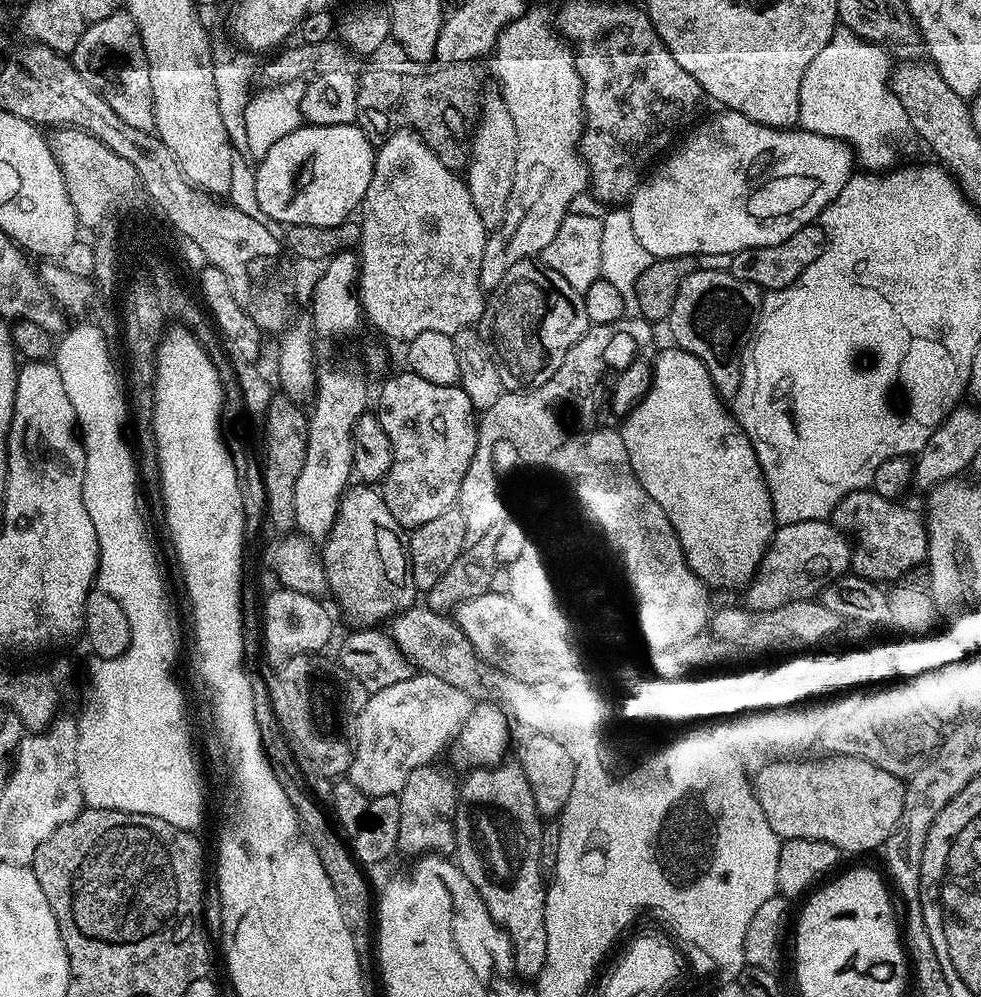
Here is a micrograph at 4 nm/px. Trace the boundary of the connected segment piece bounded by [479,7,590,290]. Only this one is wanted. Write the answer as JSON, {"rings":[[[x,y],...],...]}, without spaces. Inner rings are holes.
{"rings":[[[529,7],[523,15],[503,28],[496,40],[490,59],[492,70],[500,80],[499,95],[513,119],[517,133],[518,151],[515,155],[515,178],[511,188],[511,202],[504,214],[504,224],[499,231],[489,235],[482,254],[479,270],[480,286],[491,290],[498,286],[502,274],[514,263],[533,259],[543,253],[558,232],[558,226],[569,215],[572,200],[589,185],[588,168],[579,153],[580,136],[584,130],[584,84],[577,72],[576,58],[569,43],[550,22],[549,14],[542,8]]]}

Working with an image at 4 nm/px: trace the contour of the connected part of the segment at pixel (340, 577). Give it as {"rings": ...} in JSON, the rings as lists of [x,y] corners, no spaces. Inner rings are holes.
{"rings":[[[363,482],[353,483],[344,489],[344,497],[340,499],[338,514],[334,518],[334,526],[330,534],[322,542],[322,563],[327,589],[336,595],[340,608],[360,626],[376,626],[384,620],[391,621],[406,609],[417,603],[418,590],[412,581],[412,571],[408,568],[408,549],[402,529],[394,514],[386,510],[383,495],[375,487]]]}

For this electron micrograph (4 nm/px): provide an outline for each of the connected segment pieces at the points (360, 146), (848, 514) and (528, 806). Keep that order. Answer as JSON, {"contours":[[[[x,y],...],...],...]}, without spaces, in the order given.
{"contours":[[[[355,123],[301,126],[286,134],[286,138],[278,138],[278,142],[274,142],[274,146],[259,157],[257,164],[260,165],[255,165],[260,211],[269,221],[277,220],[283,226],[305,224],[336,228],[355,213],[352,212],[355,208],[357,211],[363,205],[375,161],[373,141]]],[[[865,486],[862,490],[846,494],[846,498],[842,498],[838,506],[832,508],[830,520],[841,532],[854,537],[851,571],[855,575],[877,582],[896,582],[907,577],[908,571],[914,566],[928,559],[928,525],[925,517],[921,513],[919,516],[912,508],[903,508],[895,499],[878,495],[871,487]]],[[[501,762],[491,768],[473,768],[458,788],[456,801],[456,843],[454,860],[460,865],[462,874],[470,878],[470,882],[478,890],[486,910],[490,910],[490,918],[503,928],[512,943],[512,957],[516,967],[516,976],[535,978],[540,975],[546,962],[546,914],[544,913],[544,897],[546,895],[546,877],[540,865],[542,854],[542,834],[544,824],[542,817],[536,812],[534,796],[530,794],[530,784],[526,782],[526,774],[519,763]]]]}

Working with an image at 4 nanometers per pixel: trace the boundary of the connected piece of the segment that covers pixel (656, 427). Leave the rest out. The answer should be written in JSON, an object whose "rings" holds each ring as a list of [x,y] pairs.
{"rings":[[[669,346],[661,356],[659,353],[655,357],[652,370],[652,385],[644,401],[642,396],[623,417],[624,428],[619,429],[622,442],[626,442],[630,466],[646,494],[650,494],[650,498],[662,506],[666,518],[670,518],[688,565],[700,580],[712,590],[741,589],[760,568],[778,527],[776,509],[772,506],[760,459],[744,427],[729,409],[728,412],[724,409],[725,401],[716,393],[714,382],[710,382],[706,366],[702,366],[694,354]]]}

